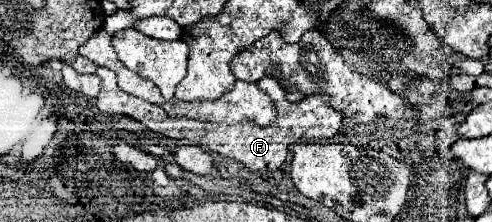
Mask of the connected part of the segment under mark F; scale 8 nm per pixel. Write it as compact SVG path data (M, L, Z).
M98 67L96 75L102 79L102 89L96 99L96 105L102 113L128 115L128 117L144 123L152 131L160 131L162 135L172 137L172 139L190 139L190 141L194 141L194 145L200 145L206 151L214 151L224 157L230 157L230 159L246 165L252 171L278 169L284 163L288 147L292 143L314 143L320 139L330 139L340 131L342 119L344 119L342 113L338 113L336 109L330 109L330 105L326 105L326 97L314 95L314 97L306 97L300 103L286 101L284 89L280 87L280 83L274 77L262 77L262 81L258 81L258 87L270 95L270 99L276 107L274 125L260 127L260 125L254 125L254 121L204 123L204 121L196 121L196 119L188 119L188 117L170 117L170 115L166 115L166 111L162 111L162 107L158 107L154 103L146 103L144 99L138 99L134 95L120 91L116 87L116 75L110 69Z

